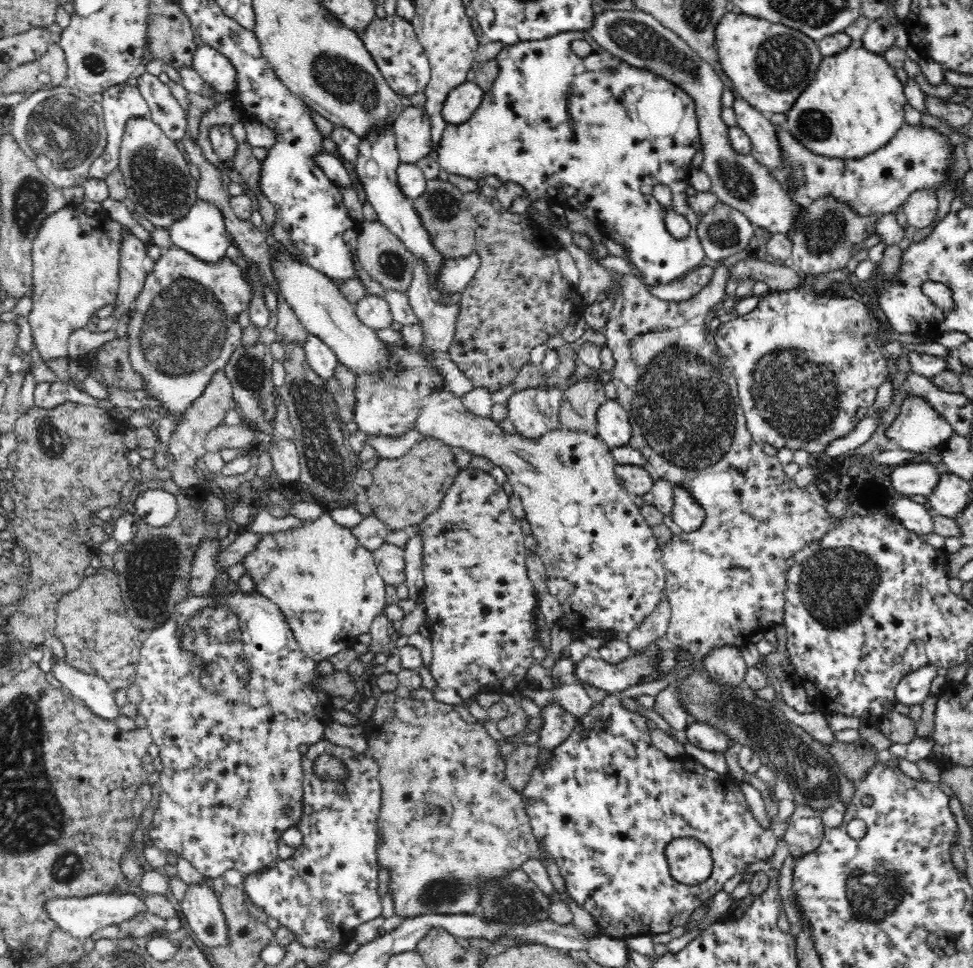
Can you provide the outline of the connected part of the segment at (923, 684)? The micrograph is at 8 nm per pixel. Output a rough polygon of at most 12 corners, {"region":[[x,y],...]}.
{"region":[[931,662],[904,676],[897,702],[923,703],[932,695],[938,666]]}

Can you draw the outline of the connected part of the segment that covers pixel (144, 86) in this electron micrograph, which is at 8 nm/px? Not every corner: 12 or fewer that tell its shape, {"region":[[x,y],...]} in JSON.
{"region":[[148,72],[137,82],[149,118],[178,143],[186,117],[169,86]]}

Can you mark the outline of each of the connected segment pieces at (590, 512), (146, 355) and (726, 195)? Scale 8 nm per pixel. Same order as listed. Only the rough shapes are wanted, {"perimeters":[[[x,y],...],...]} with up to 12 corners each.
{"perimeters":[[[444,384],[414,431],[500,466],[559,624],[629,633],[661,547],[611,448],[537,439]],[[162,251],[128,314],[174,424],[238,347],[237,264]],[[594,14],[585,32],[690,95],[710,192],[772,235],[804,205],[733,150],[724,85],[652,15]]]}

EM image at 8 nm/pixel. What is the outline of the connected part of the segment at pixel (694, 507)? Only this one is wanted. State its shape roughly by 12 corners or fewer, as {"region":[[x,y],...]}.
{"region":[[673,485],[673,521],[684,533],[700,528],[705,510],[683,485]]}

